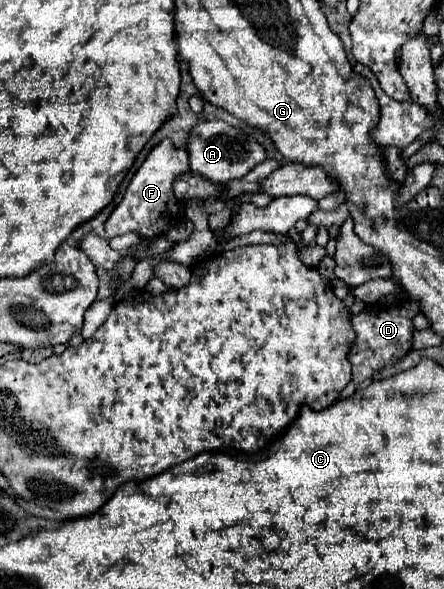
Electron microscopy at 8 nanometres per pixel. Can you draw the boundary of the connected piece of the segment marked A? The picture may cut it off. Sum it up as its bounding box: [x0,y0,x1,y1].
[188,120,266,184]

